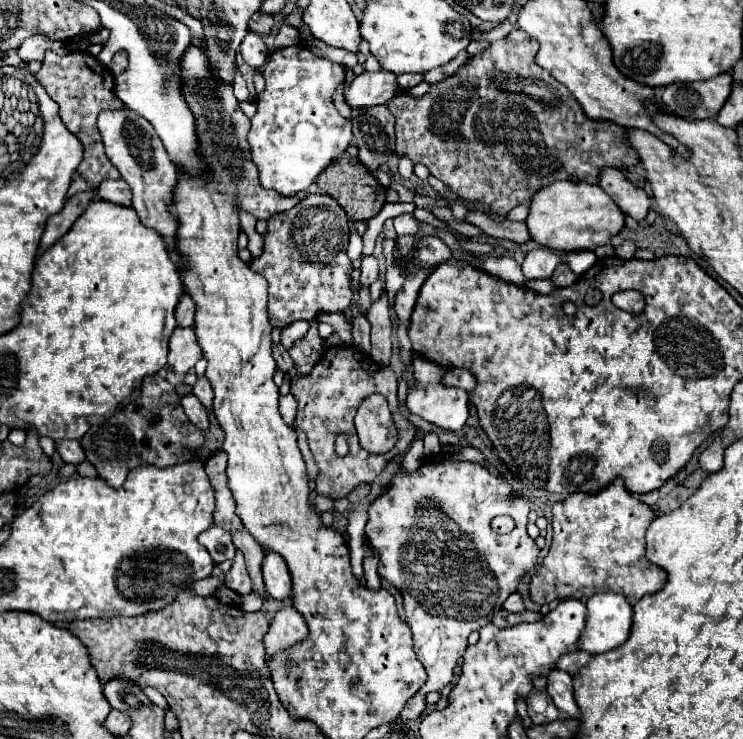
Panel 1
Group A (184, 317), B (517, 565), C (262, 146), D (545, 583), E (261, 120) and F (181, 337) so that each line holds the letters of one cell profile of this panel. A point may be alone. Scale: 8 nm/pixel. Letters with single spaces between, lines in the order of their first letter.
A
B
C E
D
F

